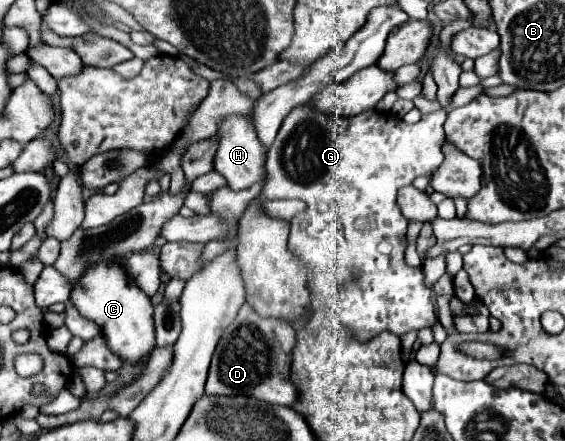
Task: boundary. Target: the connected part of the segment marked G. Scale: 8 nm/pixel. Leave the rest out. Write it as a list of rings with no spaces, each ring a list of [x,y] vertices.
[[[306,102],[284,118],[276,140],[268,150],[264,198],[296,198],[306,204],[306,210],[296,214],[290,222],[290,248],[308,266],[306,288],[312,280],[318,308],[336,312],[342,324],[350,326],[354,336],[362,342],[384,330],[402,336],[410,330],[422,330],[438,322],[432,290],[424,284],[422,268],[412,268],[404,260],[408,220],[396,204],[396,194],[402,186],[412,184],[418,176],[432,174],[444,162],[444,122],[444,110],[422,116],[418,124],[406,124],[402,118],[378,110],[366,110],[356,116],[338,116],[322,112]]]

